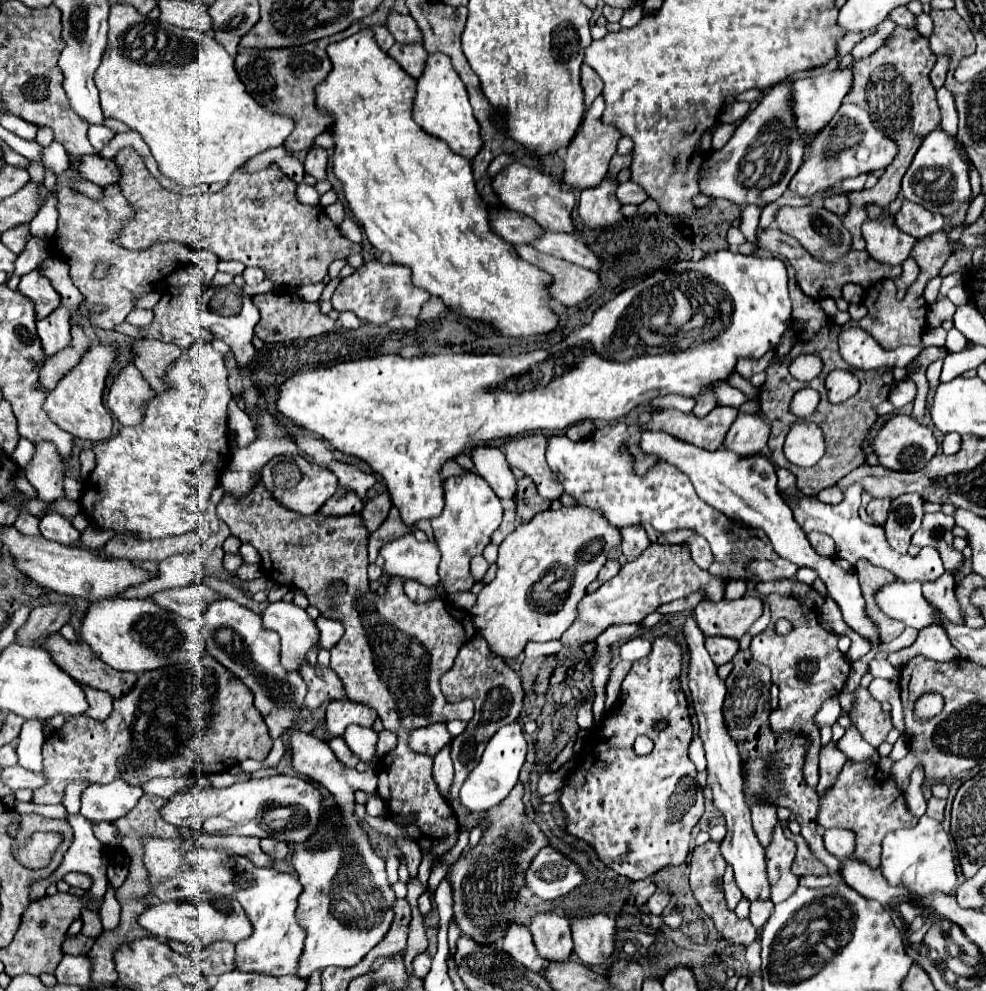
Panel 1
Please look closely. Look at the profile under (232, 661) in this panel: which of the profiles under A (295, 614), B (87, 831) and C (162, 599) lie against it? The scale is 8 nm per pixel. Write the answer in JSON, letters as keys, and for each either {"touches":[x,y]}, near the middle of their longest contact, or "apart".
{"A":{"touches":[278,647]},"B":"apart","C":{"touches":[209,604]}}

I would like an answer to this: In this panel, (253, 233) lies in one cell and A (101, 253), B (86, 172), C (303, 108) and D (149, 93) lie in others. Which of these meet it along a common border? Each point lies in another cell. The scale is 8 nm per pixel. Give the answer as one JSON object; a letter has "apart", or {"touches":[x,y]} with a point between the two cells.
{"A":{"touches":[130,221]},"B":{"touches":[118,170]},"C":"apart","D":{"touches":[237,168]}}

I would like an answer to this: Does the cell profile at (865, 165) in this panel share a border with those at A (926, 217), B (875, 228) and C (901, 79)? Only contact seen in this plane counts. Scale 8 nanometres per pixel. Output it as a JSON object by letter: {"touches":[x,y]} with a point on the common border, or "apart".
{"A":"apart","B":"apart","C":{"touches":[876,128]}}

